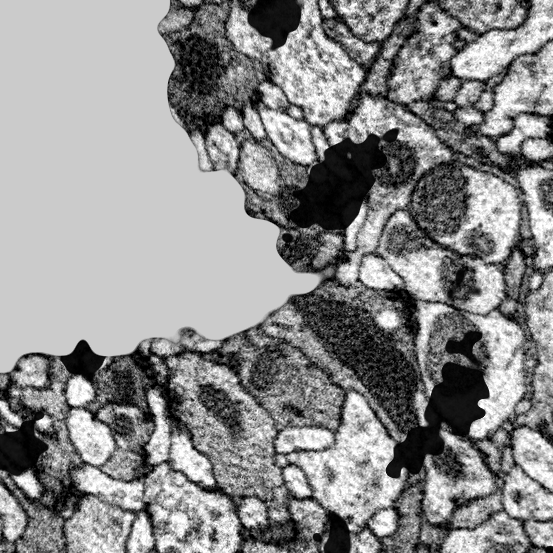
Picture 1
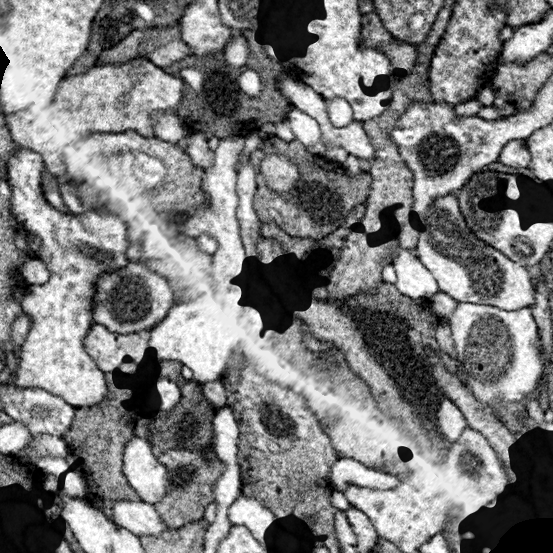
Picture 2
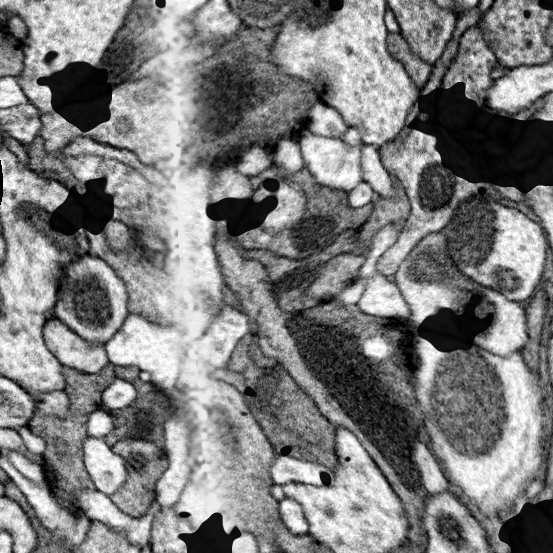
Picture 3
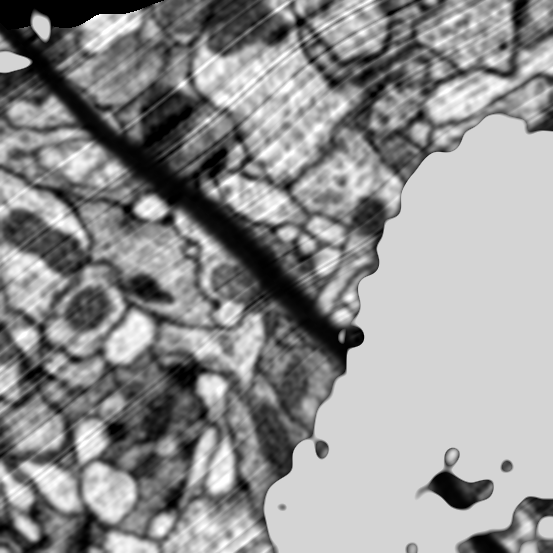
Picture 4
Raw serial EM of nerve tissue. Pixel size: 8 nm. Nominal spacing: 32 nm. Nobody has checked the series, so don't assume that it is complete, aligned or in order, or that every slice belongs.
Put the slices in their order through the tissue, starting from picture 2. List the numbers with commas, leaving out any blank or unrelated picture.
2, 3, 1, 4

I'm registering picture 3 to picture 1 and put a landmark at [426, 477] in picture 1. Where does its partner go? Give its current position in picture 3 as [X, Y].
[428, 541]

